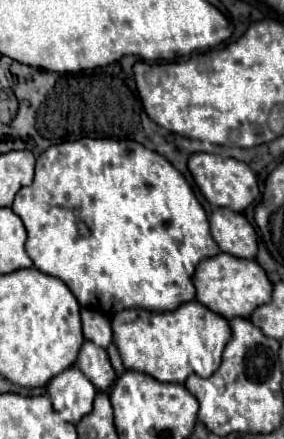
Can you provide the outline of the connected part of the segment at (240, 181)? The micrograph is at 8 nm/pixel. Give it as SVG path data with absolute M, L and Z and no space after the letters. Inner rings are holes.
M194 153L188 161L188 169L194 177L194 183L198 185L198 189L202 191L202 195L210 205L226 207L230 211L242 213L258 197L258 181L254 173L248 169L248 165L236 159L230 159L230 157L220 159L218 155L210 155L210 153ZM254 187L256 187L256 193L254 193Z

